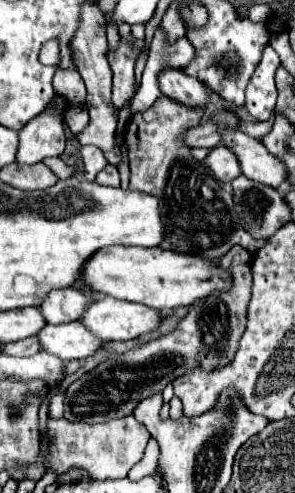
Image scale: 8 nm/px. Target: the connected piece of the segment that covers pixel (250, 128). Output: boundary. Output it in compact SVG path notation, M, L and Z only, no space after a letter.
M272 113L272 117L268 119L268 121L248 121L246 125L242 123L238 123L236 127L240 129L240 131L244 131L244 133L248 133L250 137L256 137L256 139L260 139L262 135L266 135L270 129L272 129L272 123L274 123L274 113Z

